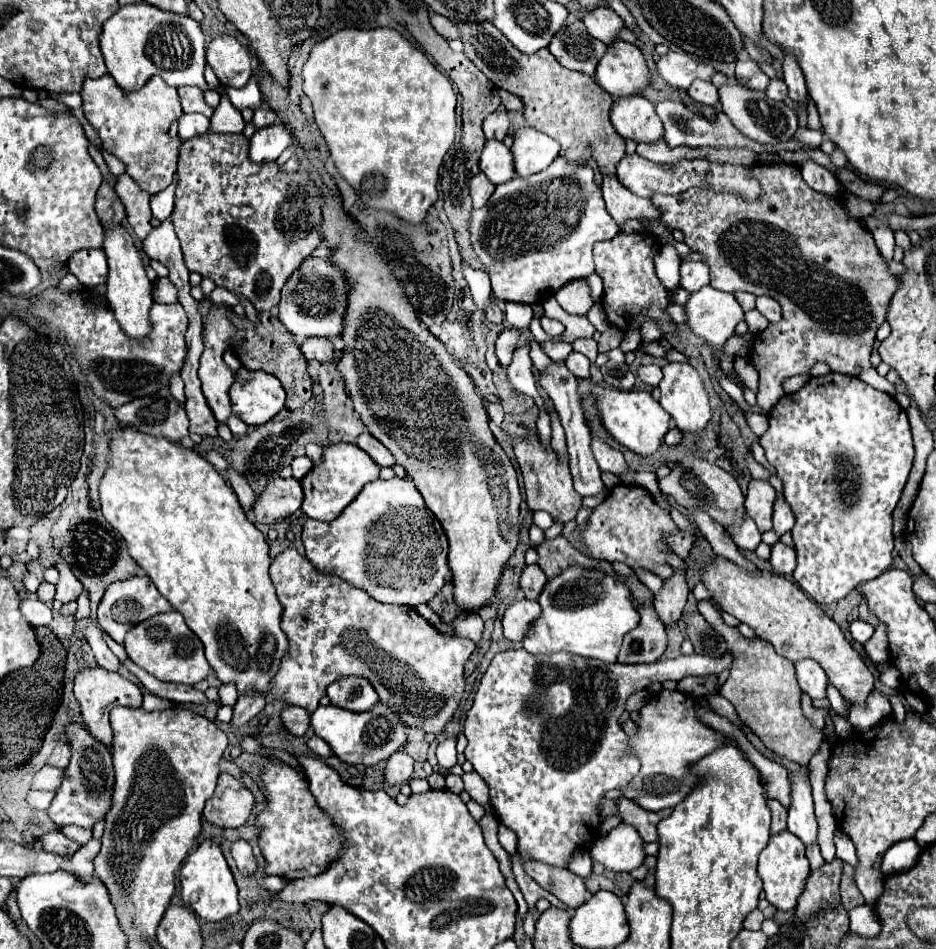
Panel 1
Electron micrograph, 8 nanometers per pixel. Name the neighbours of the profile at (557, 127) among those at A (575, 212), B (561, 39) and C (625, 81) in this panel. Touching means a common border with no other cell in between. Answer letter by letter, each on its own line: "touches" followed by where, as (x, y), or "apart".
A: touches (572, 160)
B: touches (565, 66)
C: touches (602, 87)

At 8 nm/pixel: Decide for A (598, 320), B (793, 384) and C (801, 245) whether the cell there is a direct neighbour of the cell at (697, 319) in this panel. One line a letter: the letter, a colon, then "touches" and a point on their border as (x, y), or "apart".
A: apart
B: apart
C: touches (718, 289)

